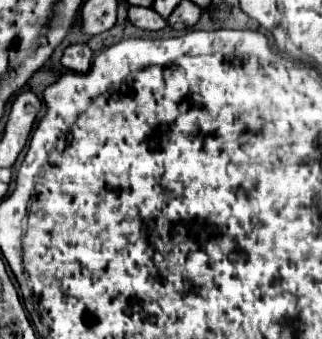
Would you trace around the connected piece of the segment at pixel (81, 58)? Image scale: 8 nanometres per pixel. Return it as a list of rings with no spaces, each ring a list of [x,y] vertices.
[[[69,45],[63,53],[63,67],[77,71],[77,73],[87,73],[91,67],[93,53],[87,45]]]

